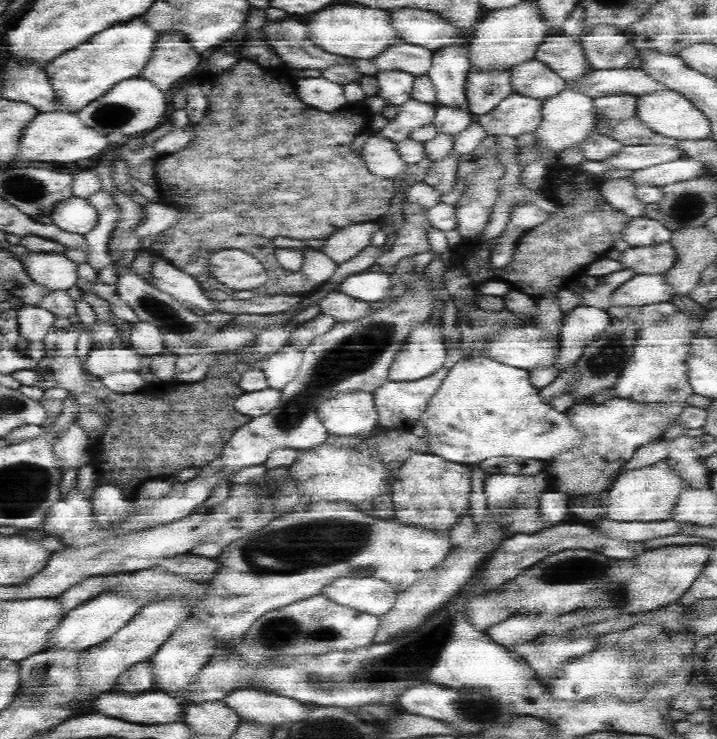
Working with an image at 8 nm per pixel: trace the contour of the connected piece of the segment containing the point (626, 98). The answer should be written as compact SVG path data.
M612 94L594 100L596 118L606 120L630 120L638 116L638 94Z

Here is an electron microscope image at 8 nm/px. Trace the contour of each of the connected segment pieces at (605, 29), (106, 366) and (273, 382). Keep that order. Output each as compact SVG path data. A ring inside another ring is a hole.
M608 24L594 26L590 32L582 34L578 42L592 70L628 68L638 54L638 50L632 50L628 36L620 28Z
M114 340L112 344L94 348L84 362L84 370L98 378L110 372L138 372L142 358L144 356L138 354L130 344Z
M286 346L282 352L270 356L268 360L262 362L262 372L266 374L270 388L284 390L286 384L290 384L292 380L298 378L302 362L304 362L302 350Z

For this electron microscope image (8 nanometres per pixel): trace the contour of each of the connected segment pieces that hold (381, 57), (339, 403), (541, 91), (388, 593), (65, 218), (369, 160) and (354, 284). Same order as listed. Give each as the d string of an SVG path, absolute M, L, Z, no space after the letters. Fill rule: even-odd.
M394 44L394 46L386 48L382 54L378 54L378 58L374 58L374 62L382 72L402 70L402 72L410 72L414 76L424 76L430 70L432 54L434 54L434 50L428 50L424 46Z
M366 392L326 400L316 412L328 432L336 436L354 436L370 432L372 428L380 428L380 414L376 410L374 396Z
M528 60L512 68L512 88L518 94L548 100L566 88L566 80L542 60Z
M348 576L324 588L324 594L342 606L350 606L380 618L382 614L392 610L400 590L376 576Z
M70 198L54 208L52 222L64 232L84 236L98 224L98 210L88 200Z
M378 134L370 136L370 142L364 148L364 164L372 176L380 176L382 180L394 180L408 166L394 150L394 142L380 138Z
M368 270L368 272L348 276L336 288L336 292L342 292L354 300L360 300L360 302L384 302L384 300L390 300L388 290L392 288L392 282L394 280L390 274Z

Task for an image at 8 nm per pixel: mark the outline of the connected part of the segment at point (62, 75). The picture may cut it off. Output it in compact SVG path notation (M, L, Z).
M138 18L132 22L106 28L104 32L92 36L92 40L76 46L74 50L60 54L56 60L52 60L46 66L48 80L54 86L52 90L56 92L58 98L56 106L60 106L60 110L66 112L82 110L90 102L104 96L118 82L124 82L126 78L138 78L138 74L142 74L146 62L154 52L156 38L158 32Z

